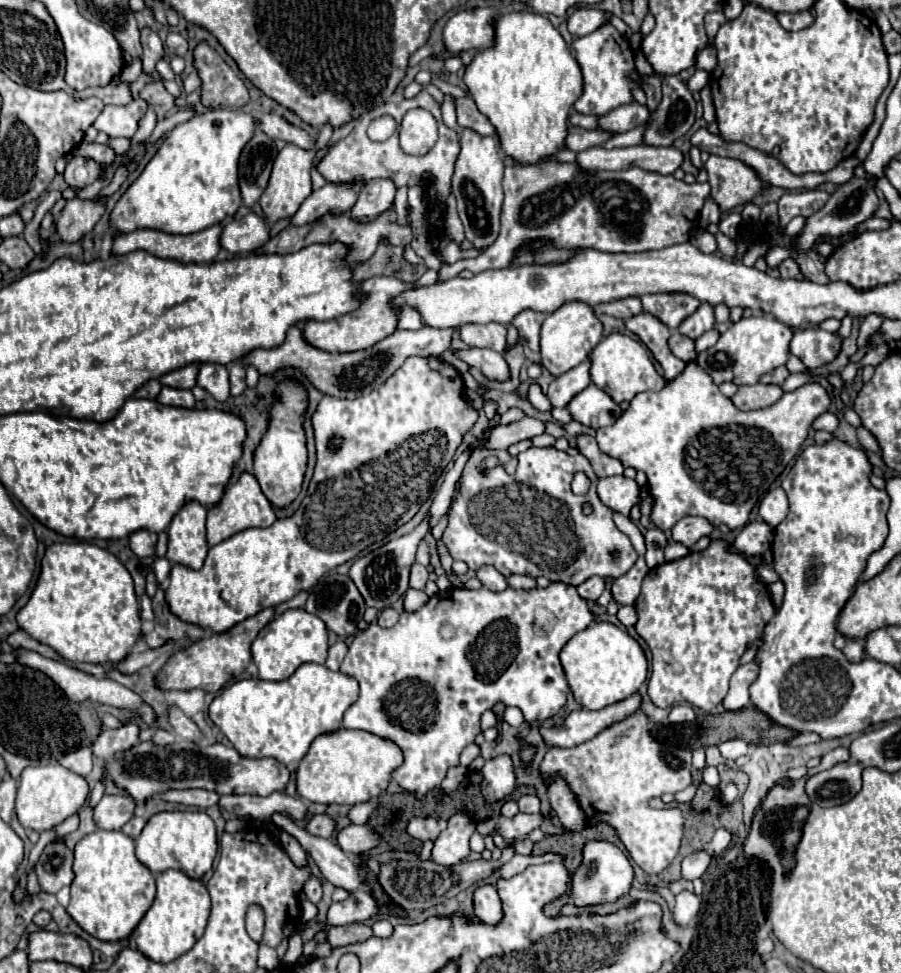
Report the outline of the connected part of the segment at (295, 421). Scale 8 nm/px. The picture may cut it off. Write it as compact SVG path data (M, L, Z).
M286 380L278 384L280 402L270 410L270 426L254 452L254 476L274 508L286 508L296 500L302 490L302 480L306 472L306 436L302 430L304 410L306 410L306 390L294 382Z

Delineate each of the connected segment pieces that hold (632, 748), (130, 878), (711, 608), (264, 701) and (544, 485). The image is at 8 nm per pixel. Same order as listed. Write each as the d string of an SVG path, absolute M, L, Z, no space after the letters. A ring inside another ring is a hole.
M636 712L574 748L550 748L540 770L544 782L550 774L562 774L576 794L588 824L606 822L614 826L632 860L644 872L658 874L678 854L684 820L676 808L648 808L648 800L666 792L680 792L692 784L692 752L658 744L648 734L648 726L642 726L642 716L642 712Z
M96 830L84 836L74 848L74 874L68 914L82 930L102 942L126 940L156 896L150 870L138 862L134 840L122 832Z
M712 540L702 552L690 552L680 560L652 568L642 582L642 592L634 606L638 612L634 628L652 652L652 674L648 682L650 700L660 708L688 702L706 712L724 700L728 680L738 668L738 660L746 650L746 644L754 642L766 622L776 614L766 584L758 582L750 562L732 552L732 548L722 540Z
M302 664L288 680L268 682L260 678L238 680L226 690L222 690L210 704L210 720L224 732L240 756L250 758L276 758L282 764L300 762L314 738L322 734L332 734L342 726L342 716L350 704L358 700L358 682L342 672L332 672L322 664Z
M554 446L528 448L518 454L514 474L508 474L504 468L510 460L506 450L476 448L471 454L462 472L458 498L448 512L448 526L442 534L442 542L454 560L466 562L470 570L490 564L502 576L546 576L552 582L562 580L572 586L582 584L590 576L620 578L634 566L638 552L630 538L616 528L612 510L598 498L598 476L586 456L576 454L572 458ZM488 456L496 456L501 464L482 472L480 464ZM576 472L584 472L592 482L584 496L576 496L570 490ZM586 500L594 506L590 516L582 514ZM612 550L620 552L618 558L610 556Z

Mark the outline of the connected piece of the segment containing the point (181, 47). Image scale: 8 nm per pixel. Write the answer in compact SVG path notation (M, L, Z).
M170 32L166 38L166 48L172 56L184 56L188 50L188 42L178 32Z

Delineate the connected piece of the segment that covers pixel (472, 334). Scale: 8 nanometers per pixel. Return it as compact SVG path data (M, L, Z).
M464 324L460 338L472 348L490 348L504 352L506 348L506 326L504 324Z

